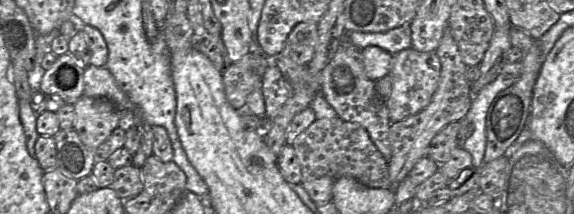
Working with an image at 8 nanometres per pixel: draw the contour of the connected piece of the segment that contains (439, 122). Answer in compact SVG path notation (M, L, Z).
M446 28L435 50L441 64L438 87L429 105L419 113L390 126L391 158L388 161L390 188L392 190L408 177L414 165L427 155L431 140L448 124L462 120L470 109L473 93L466 80L467 66L462 60L458 46L449 28Z

